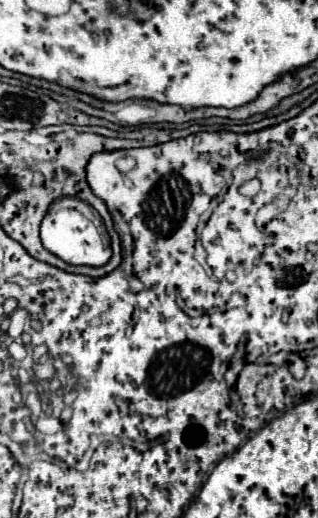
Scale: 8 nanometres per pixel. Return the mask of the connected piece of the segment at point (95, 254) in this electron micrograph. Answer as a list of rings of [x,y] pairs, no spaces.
[[[60,197],[56,199],[40,225],[42,245],[70,265],[106,265],[112,255],[110,237],[99,214],[84,201],[76,197]]]

